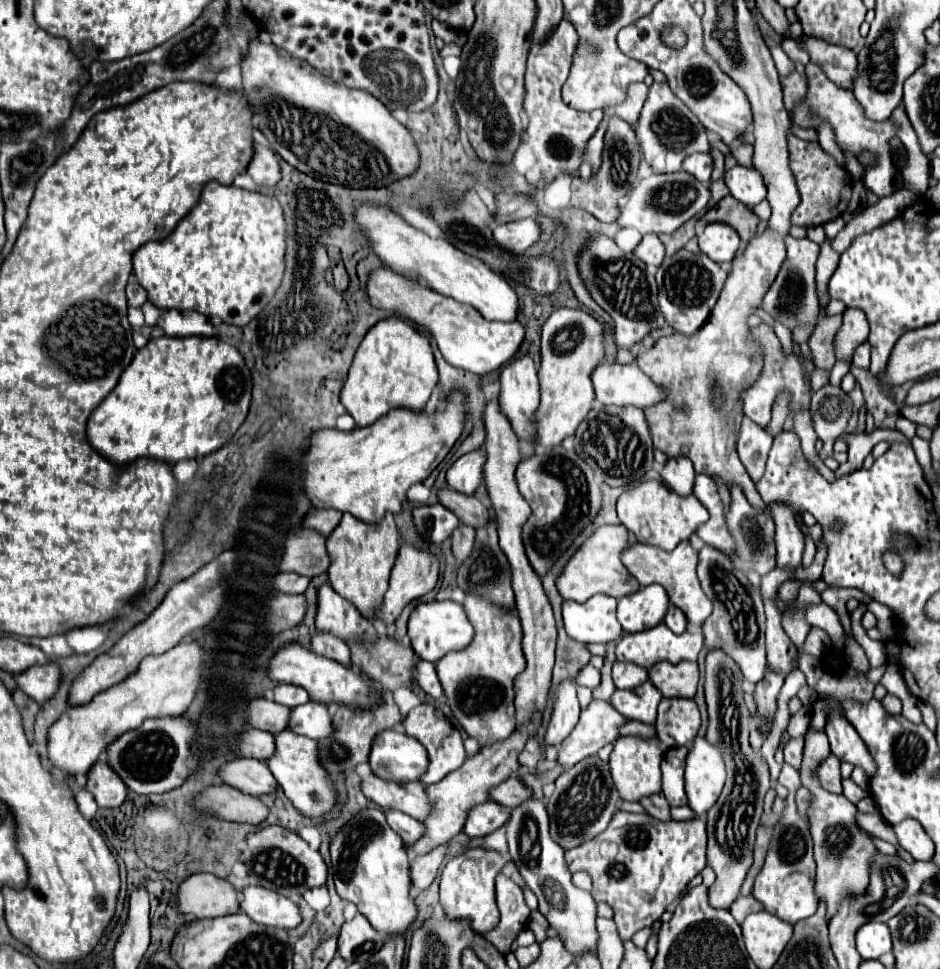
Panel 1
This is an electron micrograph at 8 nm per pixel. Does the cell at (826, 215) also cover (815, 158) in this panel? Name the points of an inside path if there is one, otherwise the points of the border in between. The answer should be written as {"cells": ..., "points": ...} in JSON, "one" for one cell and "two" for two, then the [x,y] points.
{"cells":"one","points":[[821,199]]}

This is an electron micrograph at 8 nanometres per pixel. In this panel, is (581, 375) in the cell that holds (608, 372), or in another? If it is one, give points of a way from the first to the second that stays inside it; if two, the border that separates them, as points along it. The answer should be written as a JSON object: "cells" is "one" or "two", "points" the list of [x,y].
{"cells":"two","points":[[595,403],[596,397],[593,382],[591,381],[591,373],[596,368],[598,368],[600,362],[604,361]]}

